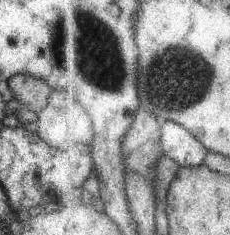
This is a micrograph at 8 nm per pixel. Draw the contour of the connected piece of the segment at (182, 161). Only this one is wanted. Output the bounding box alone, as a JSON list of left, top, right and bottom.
[163,121,209,168]

